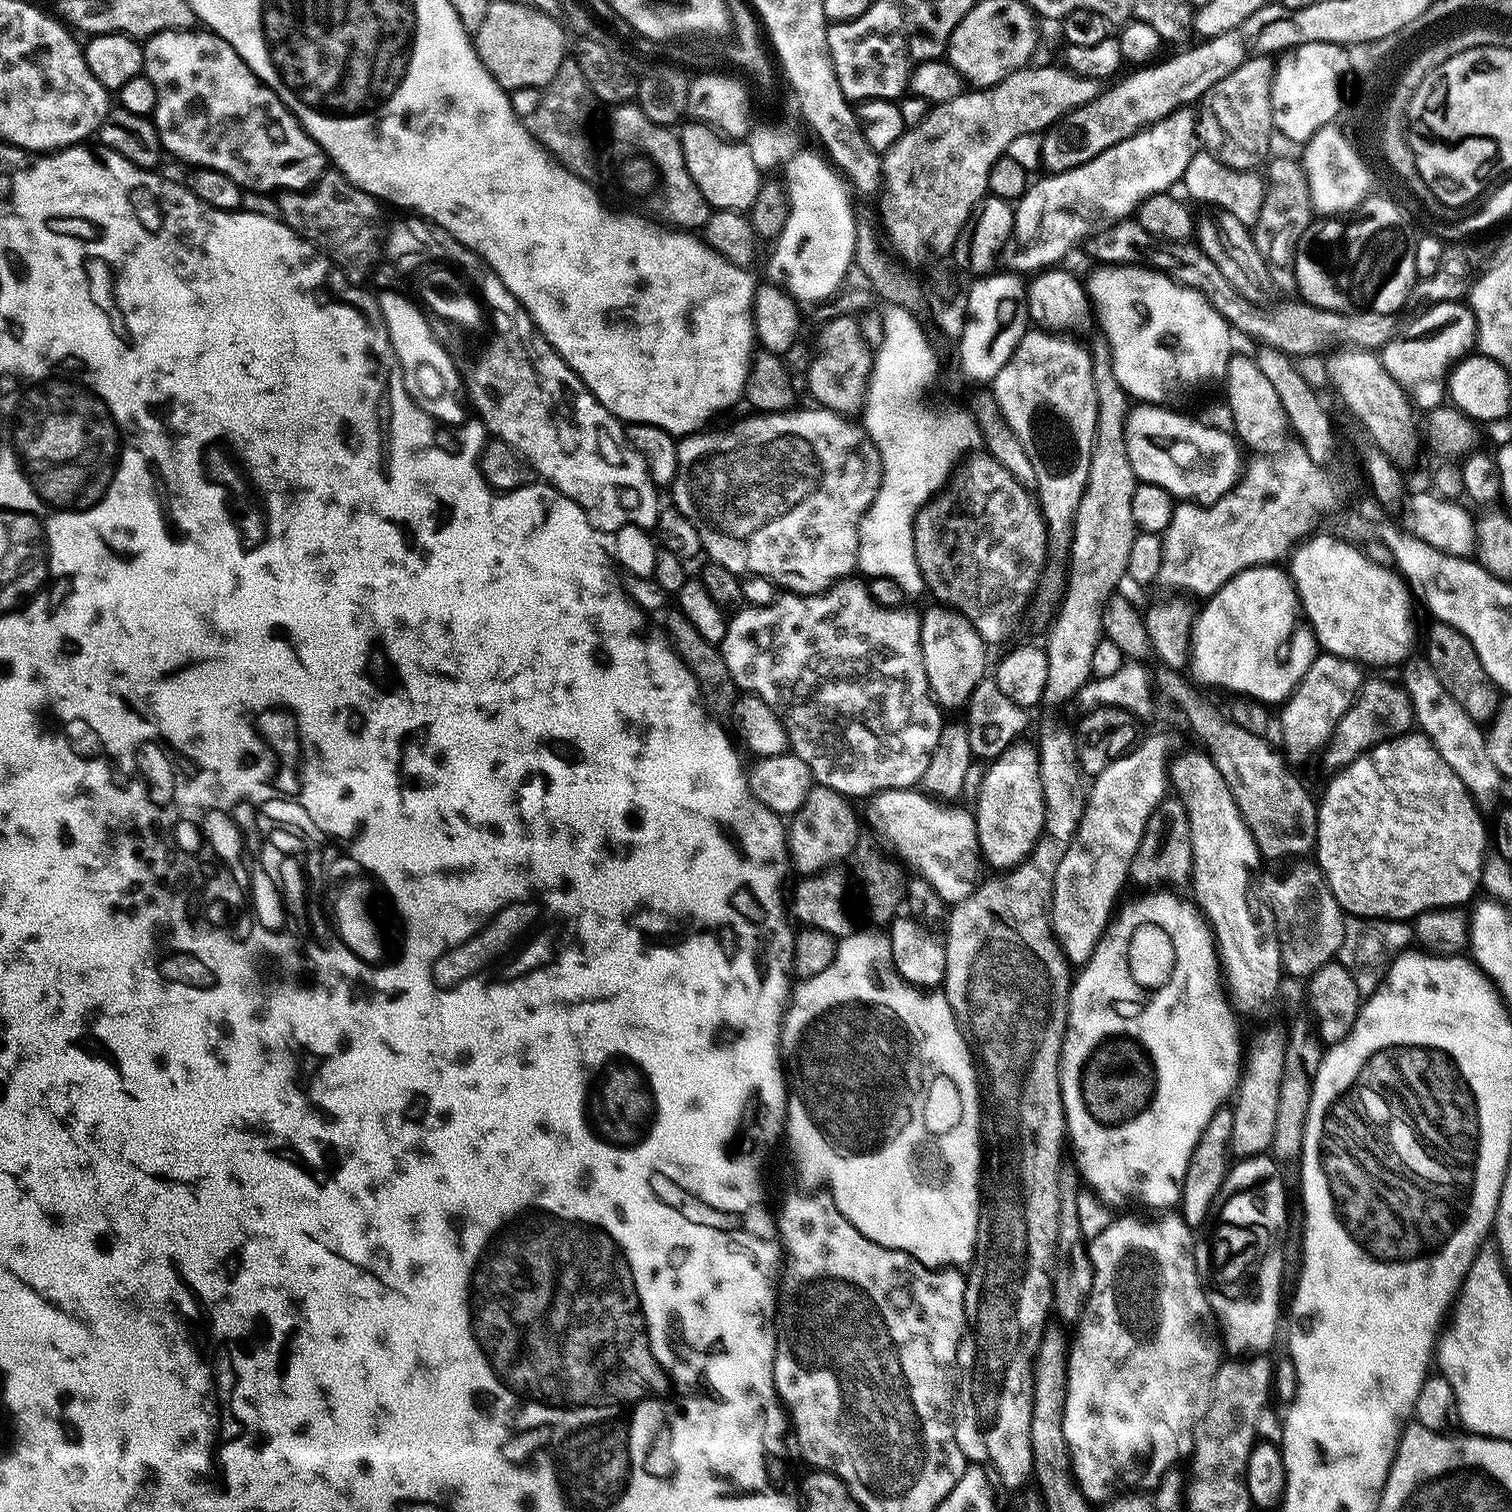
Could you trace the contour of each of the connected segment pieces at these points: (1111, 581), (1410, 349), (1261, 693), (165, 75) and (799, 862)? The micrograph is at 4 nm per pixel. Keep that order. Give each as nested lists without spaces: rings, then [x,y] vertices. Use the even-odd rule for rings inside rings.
[[[1107,343],[1091,345],[1092,377],[1098,398],[1098,418],[1096,419],[1096,441],[1092,447],[1090,458],[1090,474],[1086,482],[1086,490],[1078,502],[1076,517],[1072,523],[1072,547],[1070,549],[1070,567],[1066,572],[1066,587],[1058,605],[1058,611],[1047,629],[1048,665],[1046,666],[1046,690],[1043,703],[1056,708],[1067,700],[1072,700],[1084,688],[1087,680],[1093,679],[1090,662],[1094,655],[1094,646],[1105,635],[1104,632],[1104,607],[1109,607],[1120,579],[1125,579],[1128,563],[1130,562],[1130,546],[1134,546],[1134,538],[1138,534],[1132,507],[1134,506],[1134,490],[1137,479],[1126,454],[1126,440],[1124,438],[1124,419],[1130,409],[1130,397],[1127,392],[1118,386],[1118,378],[1114,378],[1112,369],[1112,355]]]
[[[1445,302],[1425,307],[1412,325],[1393,337],[1378,355],[1382,366],[1402,386],[1417,409],[1439,408],[1446,400],[1449,372],[1473,351],[1476,339],[1476,316],[1464,302]]]
[[[1261,564],[1258,568],[1247,568],[1242,570],[1234,578],[1230,578],[1230,582],[1223,584],[1213,596],[1207,597],[1203,601],[1204,609],[1199,609],[1198,615],[1195,617],[1195,624],[1192,627],[1191,639],[1191,657],[1190,657],[1190,676],[1197,685],[1205,686],[1209,684],[1212,688],[1229,688],[1230,691],[1236,692],[1241,697],[1250,700],[1260,700],[1263,704],[1269,706],[1280,706],[1291,696],[1296,687],[1299,686],[1300,679],[1310,669],[1310,666],[1317,658],[1318,645],[1316,643],[1316,635],[1307,627],[1300,628],[1296,632],[1296,623],[1302,620],[1302,609],[1300,607],[1300,596],[1296,592],[1296,583],[1292,581],[1291,575],[1287,571],[1284,572],[1280,566],[1270,564]]]
[[[166,30],[143,41],[143,75],[154,82],[156,111],[154,123],[165,153],[185,160],[188,166],[222,170],[226,178],[234,178],[241,189],[275,193],[277,190],[303,192],[312,187],[329,167],[324,151],[308,137],[292,112],[246,66],[246,62],[216,32],[207,30]]]
[[[813,786],[806,802],[791,817],[787,825],[788,850],[790,864],[800,874],[822,872],[825,868],[839,865],[840,860],[847,861],[860,841],[862,829],[856,812],[852,809],[853,801],[838,790]]]

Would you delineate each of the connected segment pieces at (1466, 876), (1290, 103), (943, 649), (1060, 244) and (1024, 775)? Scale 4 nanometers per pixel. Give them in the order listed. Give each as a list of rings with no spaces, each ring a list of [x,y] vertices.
[[[1419,730],[1407,732],[1404,736],[1395,736],[1392,740],[1382,742],[1374,746],[1368,752],[1356,756],[1354,762],[1350,762],[1345,768],[1339,769],[1336,776],[1328,784],[1324,797],[1319,797],[1318,830],[1316,831],[1316,847],[1314,849],[1314,860],[1321,872],[1328,880],[1330,890],[1334,894],[1340,907],[1348,916],[1361,916],[1366,919],[1380,920],[1403,920],[1411,921],[1424,912],[1435,908],[1455,908],[1464,906],[1481,887],[1481,876],[1486,853],[1490,848],[1490,832],[1484,829],[1484,820],[1481,809],[1472,799],[1466,786],[1462,784],[1461,778],[1454,774],[1454,770],[1443,761],[1442,755],[1435,749],[1430,738]]]
[[[1310,42],[1287,49],[1279,59],[1272,73],[1272,127],[1300,146],[1342,112],[1340,79],[1350,72],[1348,48],[1330,42]]]
[[[941,604],[931,606],[923,611],[920,622],[920,645],[929,692],[943,709],[963,707],[987,673],[985,637],[974,630],[961,612]]]
[[[1191,107],[1178,108],[1166,118],[1148,125],[1138,134],[1115,143],[1112,147],[1107,147],[1102,154],[1096,155],[1090,162],[1072,167],[1068,171],[1046,174],[1038,182],[1033,181],[1015,205],[1013,239],[1001,252],[1003,265],[1009,271],[1018,274],[1025,274],[1024,272],[1034,274],[1053,267],[1062,262],[1060,260],[1076,242],[1076,220],[1070,214],[1076,212],[1082,216],[1090,216],[1096,213],[1108,216],[1107,219],[1110,220],[1128,218],[1135,213],[1136,208],[1146,196],[1175,189],[1175,184],[1177,187],[1183,181],[1184,171],[1198,140],[1197,119],[1197,113]]]
[[[1017,742],[987,765],[988,773],[976,796],[976,833],[980,854],[992,870],[1007,870],[1021,864],[1044,831],[1044,795],[1040,777],[1040,753],[1025,742]]]

